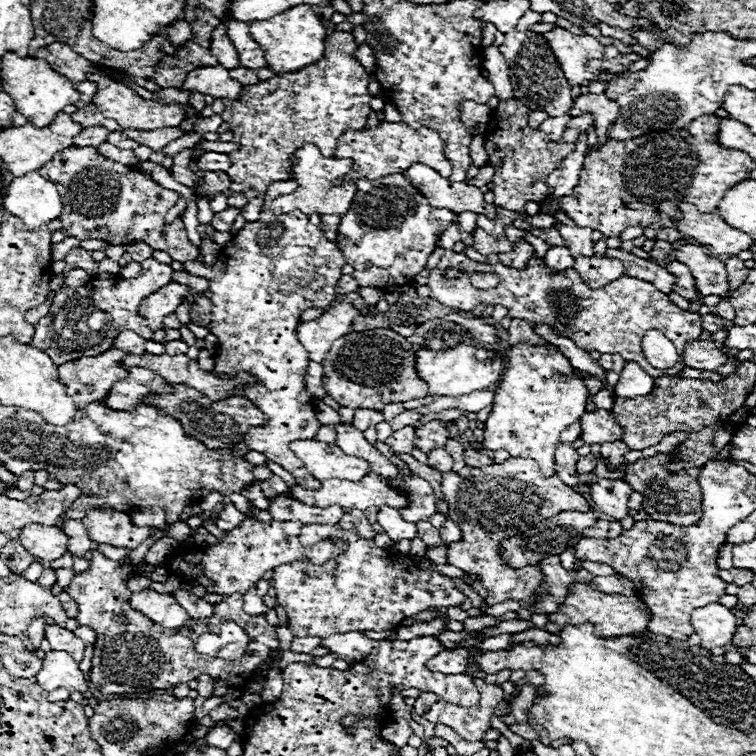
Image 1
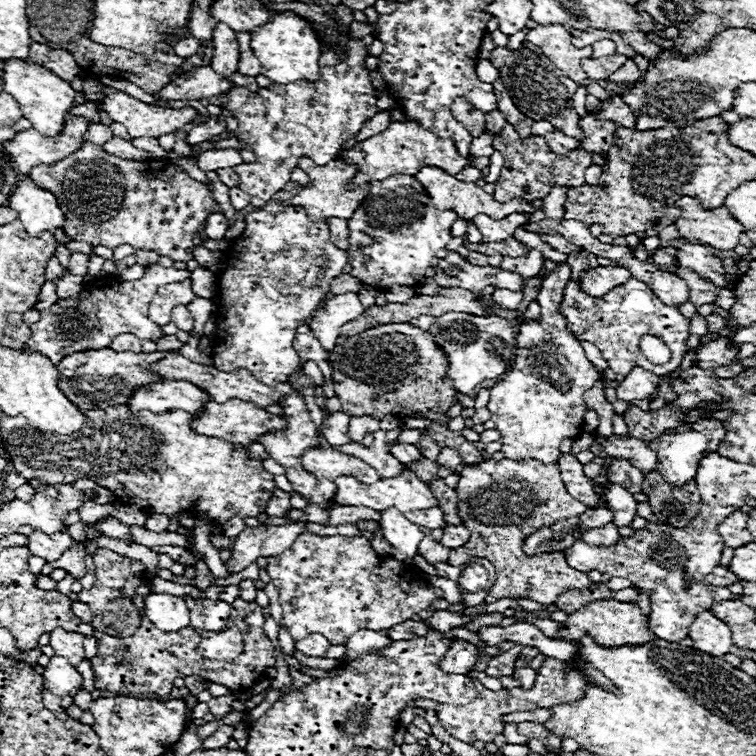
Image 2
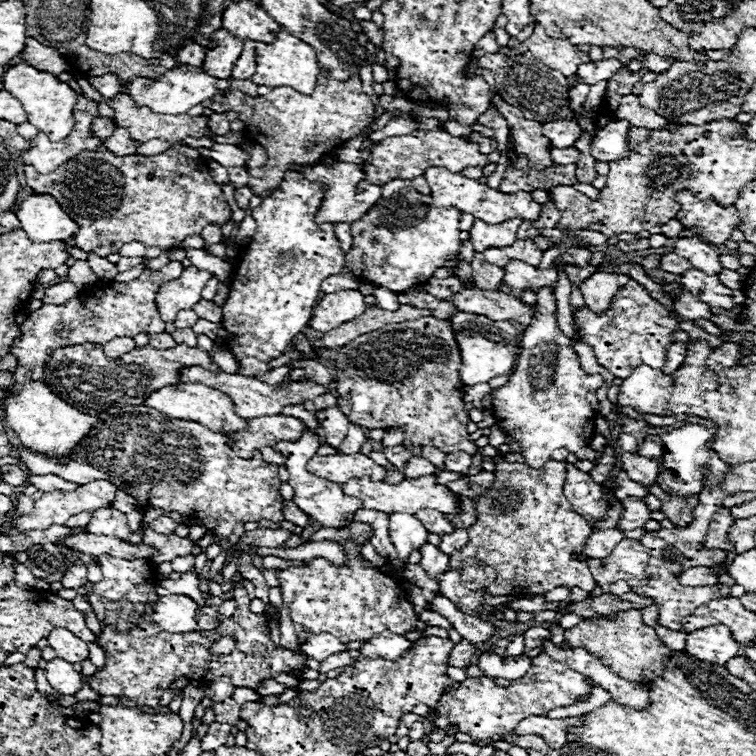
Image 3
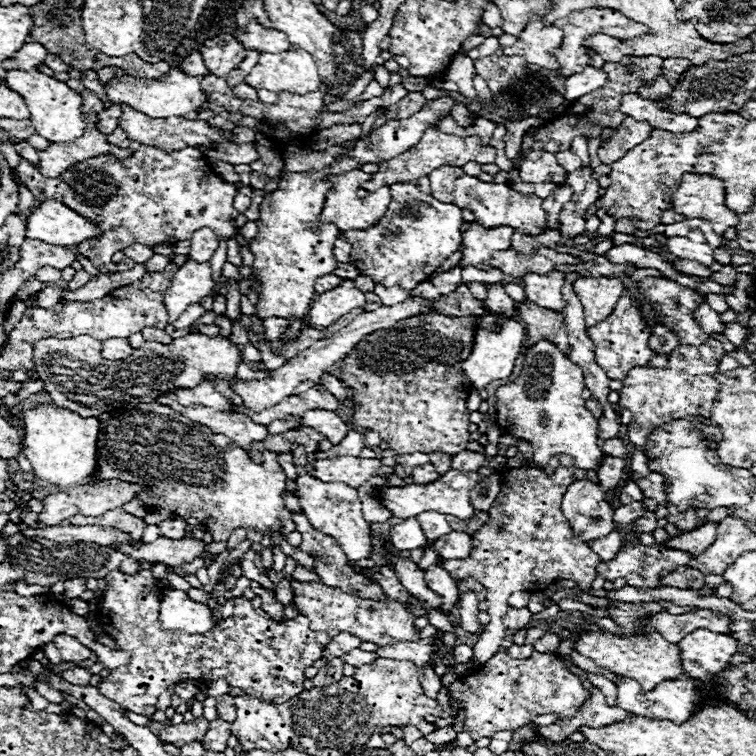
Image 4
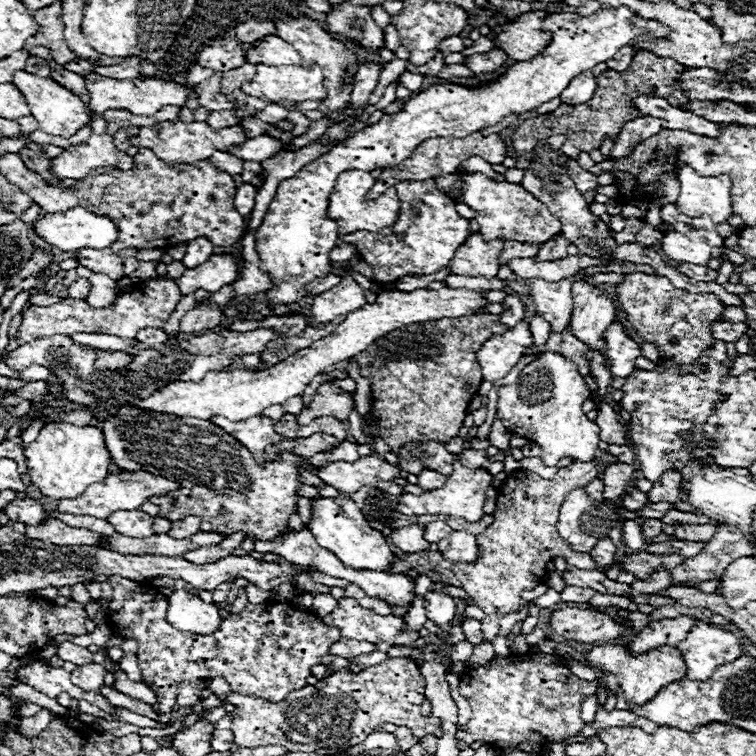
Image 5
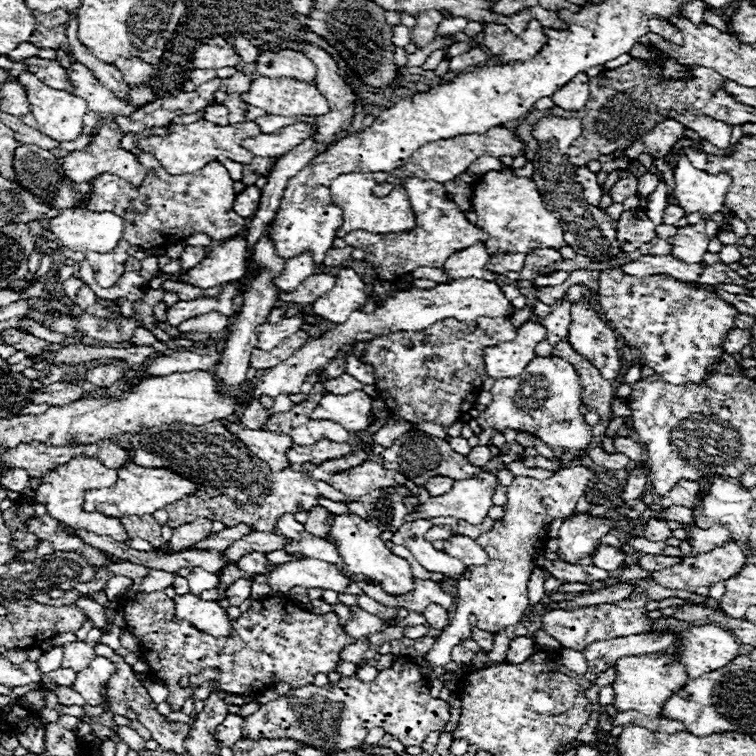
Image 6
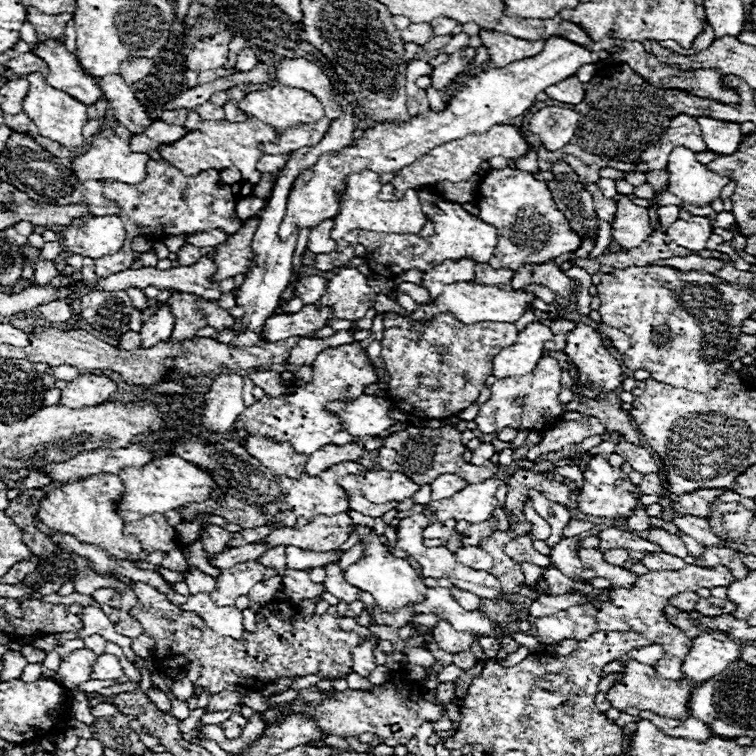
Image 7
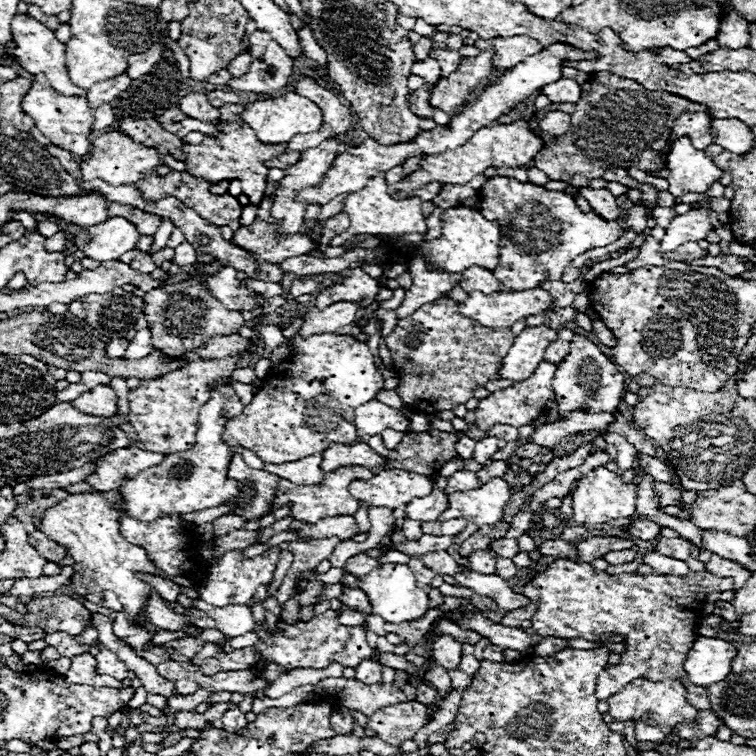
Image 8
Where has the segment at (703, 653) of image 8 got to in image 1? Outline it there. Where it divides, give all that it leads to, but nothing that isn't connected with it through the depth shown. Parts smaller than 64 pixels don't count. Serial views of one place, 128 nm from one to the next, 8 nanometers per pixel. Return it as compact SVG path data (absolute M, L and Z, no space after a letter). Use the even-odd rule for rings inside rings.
M706 604L692 612L694 632L702 638L702 648L724 646L736 632L736 616L722 604Z

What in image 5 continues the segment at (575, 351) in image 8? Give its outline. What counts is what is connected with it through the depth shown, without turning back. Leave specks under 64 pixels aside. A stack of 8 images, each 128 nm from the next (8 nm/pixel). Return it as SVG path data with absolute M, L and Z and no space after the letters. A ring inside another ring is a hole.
M578 280L572 284L572 298L574 298L574 310L572 310L570 328L574 336L580 342L604 354L602 334L616 316L616 306L612 296L600 290L598 286L592 286L586 280Z

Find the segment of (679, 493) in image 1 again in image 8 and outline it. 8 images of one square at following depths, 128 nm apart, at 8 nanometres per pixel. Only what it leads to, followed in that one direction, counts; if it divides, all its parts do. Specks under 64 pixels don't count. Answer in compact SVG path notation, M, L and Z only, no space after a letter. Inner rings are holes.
M712 556L710 562L706 562L706 570L716 574L716 576L730 576L734 578L734 588L742 588L742 584L752 576L750 570L742 568L740 564L736 564L734 560L726 560L726 558L720 558L720 556Z

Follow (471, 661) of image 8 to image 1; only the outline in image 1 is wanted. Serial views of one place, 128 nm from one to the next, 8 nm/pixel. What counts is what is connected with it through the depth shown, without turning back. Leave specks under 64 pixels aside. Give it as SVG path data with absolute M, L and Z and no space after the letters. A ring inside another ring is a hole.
M456 648L448 652L440 652L432 660L426 662L426 668L442 674L464 674L470 664L470 652L466 648Z

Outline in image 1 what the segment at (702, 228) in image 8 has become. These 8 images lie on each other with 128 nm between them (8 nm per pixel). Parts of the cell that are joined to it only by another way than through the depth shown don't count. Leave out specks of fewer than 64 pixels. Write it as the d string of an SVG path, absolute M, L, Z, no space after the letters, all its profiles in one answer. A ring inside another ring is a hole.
M686 244L680 250L672 252L674 260L686 264L690 268L690 274L694 278L694 286L702 296L724 296L728 292L728 280L726 280L726 268L724 262L720 262L714 256L706 254L704 246Z

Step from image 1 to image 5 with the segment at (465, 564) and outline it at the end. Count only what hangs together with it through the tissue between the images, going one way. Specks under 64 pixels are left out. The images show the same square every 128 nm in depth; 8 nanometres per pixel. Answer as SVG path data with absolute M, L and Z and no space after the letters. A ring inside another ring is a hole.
M572 462L568 468L560 468L554 480L544 480L534 472L516 470L510 472L504 484L498 488L494 522L478 534L480 558L474 564L452 564L454 576L460 580L466 594L480 606L486 614L482 620L484 642L492 642L500 632L500 618L508 612L522 608L522 590L534 590L546 580L548 564L562 556L568 570L596 570L596 564L588 552L574 552L558 534L558 514L560 506L570 492L570 488L586 486L598 476L596 464Z

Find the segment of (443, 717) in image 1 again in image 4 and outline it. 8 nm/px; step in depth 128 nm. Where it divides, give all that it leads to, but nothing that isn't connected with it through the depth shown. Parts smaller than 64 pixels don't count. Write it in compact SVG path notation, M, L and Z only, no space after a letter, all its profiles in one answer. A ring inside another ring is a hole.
M498 652L480 670L476 670L468 676L460 676L456 682L452 682L450 698L454 700L456 706L464 706L464 710L466 710L464 730L472 736L472 740L478 740L482 736L492 738L496 732L502 732L502 730L518 730L524 724L532 722L532 718L538 714L558 714L560 720L572 718L576 714L576 710L590 698L590 692L580 690L580 680L574 674L570 674L566 670L566 666L562 666L560 658L552 652L544 652L544 654L534 652L526 660L514 660L508 654Z

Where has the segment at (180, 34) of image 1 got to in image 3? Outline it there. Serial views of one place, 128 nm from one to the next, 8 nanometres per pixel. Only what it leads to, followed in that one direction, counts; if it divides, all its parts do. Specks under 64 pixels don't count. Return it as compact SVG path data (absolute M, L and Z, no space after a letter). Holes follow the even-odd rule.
M190 42L178 52L176 60L186 66L202 66L204 64L204 48L196 42Z

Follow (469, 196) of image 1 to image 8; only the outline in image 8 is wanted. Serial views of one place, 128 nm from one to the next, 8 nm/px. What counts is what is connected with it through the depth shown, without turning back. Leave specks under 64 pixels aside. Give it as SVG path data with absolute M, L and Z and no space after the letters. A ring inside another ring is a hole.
M494 176L480 188L480 214L498 220L502 232L500 264L494 276L510 290L536 288L542 280L560 280L564 268L582 252L608 246L622 236L618 222L606 222L596 214L582 214L574 200L556 190L546 190L532 182Z

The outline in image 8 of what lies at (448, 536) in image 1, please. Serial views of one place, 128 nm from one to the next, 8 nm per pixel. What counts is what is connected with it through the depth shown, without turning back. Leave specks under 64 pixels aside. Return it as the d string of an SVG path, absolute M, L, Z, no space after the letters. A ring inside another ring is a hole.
M486 550L472 552L468 556L468 564L474 572L480 572L480 574L494 574L496 572L496 558Z

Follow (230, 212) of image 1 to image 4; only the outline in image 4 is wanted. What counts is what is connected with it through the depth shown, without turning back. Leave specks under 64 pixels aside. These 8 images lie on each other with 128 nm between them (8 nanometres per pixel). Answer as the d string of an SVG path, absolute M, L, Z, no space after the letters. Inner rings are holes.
M200 228L198 232L194 232L190 240L192 240L192 246L190 246L188 258L194 262L208 262L218 248L218 236L210 232L210 228Z

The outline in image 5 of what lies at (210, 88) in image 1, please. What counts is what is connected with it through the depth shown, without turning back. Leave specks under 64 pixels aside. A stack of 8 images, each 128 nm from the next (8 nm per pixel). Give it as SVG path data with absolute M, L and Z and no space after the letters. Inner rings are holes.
M88 74L86 76L86 88L90 92L90 108L96 114L102 114L104 110L120 110L126 108L138 116L154 116L158 110L164 106L186 106L188 96L190 96L190 86L178 84L174 80L114 80L114 78L104 78L98 74Z

